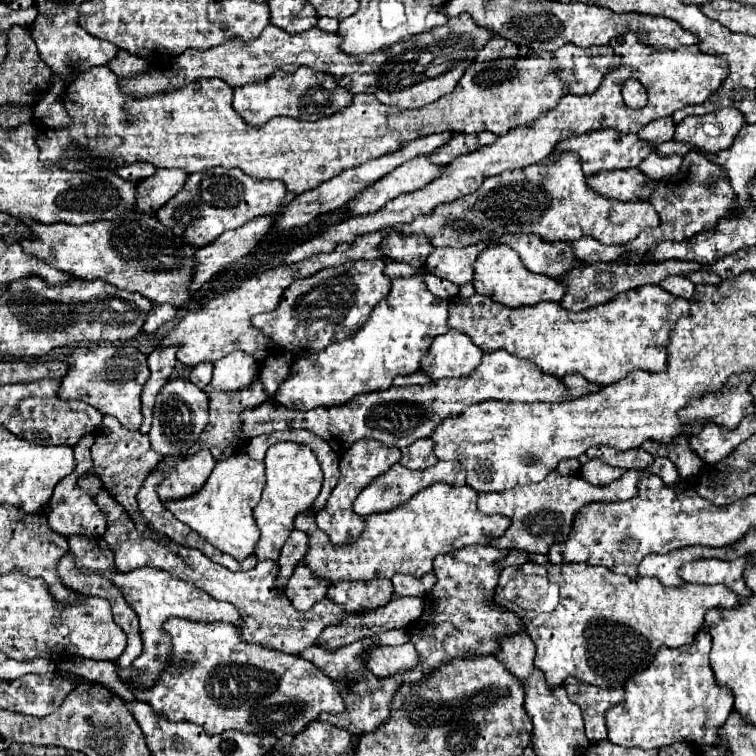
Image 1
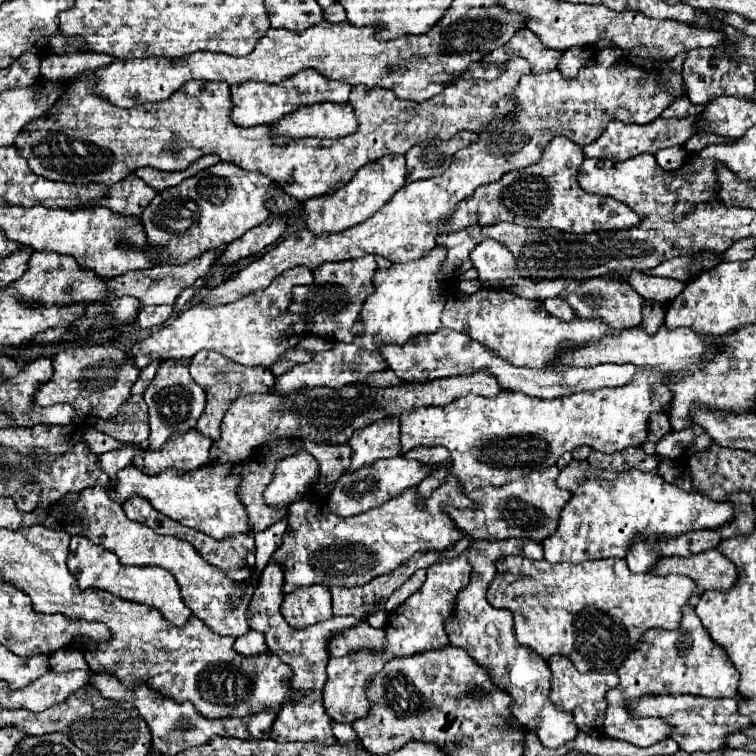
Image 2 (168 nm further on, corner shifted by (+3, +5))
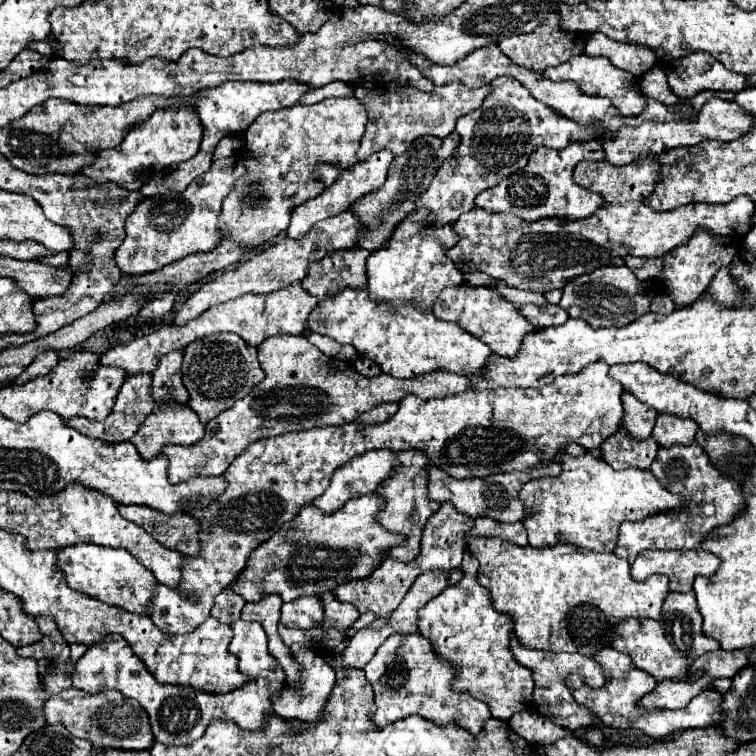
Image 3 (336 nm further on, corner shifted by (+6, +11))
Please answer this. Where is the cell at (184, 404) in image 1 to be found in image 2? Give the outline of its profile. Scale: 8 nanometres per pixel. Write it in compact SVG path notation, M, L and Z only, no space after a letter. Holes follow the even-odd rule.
M164 360L158 366L158 372L156 372L152 384L144 392L144 400L150 410L150 438L148 438L148 442L150 442L150 448L158 450L172 434L184 434L196 426L200 414L204 412L206 396L204 396L204 390L192 380L188 368L182 362Z

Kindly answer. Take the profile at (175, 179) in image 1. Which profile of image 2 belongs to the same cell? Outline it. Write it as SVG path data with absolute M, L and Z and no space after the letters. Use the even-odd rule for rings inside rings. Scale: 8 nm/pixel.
M128 174L124 180L112 186L112 194L100 202L100 206L116 212L116 214L128 214L134 218L140 218L144 208L150 204L150 200L158 194L158 190L150 188L148 184L140 182L136 174Z

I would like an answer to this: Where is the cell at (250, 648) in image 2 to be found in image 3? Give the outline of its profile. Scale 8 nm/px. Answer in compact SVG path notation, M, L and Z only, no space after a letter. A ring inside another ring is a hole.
M237 620L231 624L233 640L229 644L229 652L239 658L239 668L247 676L251 676L245 688L225 696L209 696L205 692L193 692L183 686L173 684L159 684L151 672L147 672L145 664L133 654L131 646L121 636L107 636L107 640L91 646L79 660L73 672L73 686L81 688L89 694L103 692L103 690L119 690L129 698L135 698L151 720L151 730L157 742L161 744L191 744L203 736L207 726L213 720L231 720L243 730L259 730L267 726L269 716L275 714L273 710L273 694L281 692L285 686L285 672L277 664L277 660L267 650L267 634L257 622ZM275 680L275 692L271 684Z

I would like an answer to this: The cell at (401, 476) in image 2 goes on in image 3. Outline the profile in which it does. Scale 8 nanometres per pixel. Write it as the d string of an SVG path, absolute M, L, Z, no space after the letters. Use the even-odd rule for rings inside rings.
M369 450L369 452L353 458L349 464L343 464L341 468L337 468L329 488L317 500L313 500L313 504L323 512L335 512L351 498L373 494L387 478L391 478L391 474L397 470L397 466L399 466L397 454L393 454L389 450Z

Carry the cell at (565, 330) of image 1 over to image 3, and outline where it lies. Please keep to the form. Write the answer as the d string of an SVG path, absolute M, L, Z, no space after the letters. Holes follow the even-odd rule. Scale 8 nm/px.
M461 284L461 286L455 286L455 288L445 288L445 290L441 290L437 304L433 306L433 314L439 320L459 324L463 330L467 330L469 334L483 340L495 354L505 356L505 358L517 356L523 338L531 332L541 330L541 328L533 326L519 312L519 308L513 302L509 302L495 288L489 288L489 286Z

